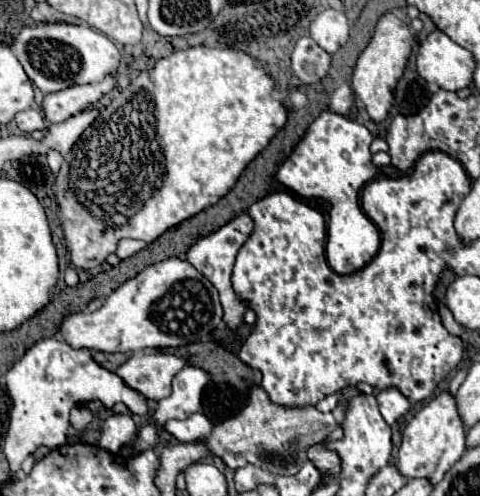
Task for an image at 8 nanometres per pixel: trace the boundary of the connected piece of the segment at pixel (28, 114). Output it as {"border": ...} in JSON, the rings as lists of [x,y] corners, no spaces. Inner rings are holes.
{"border":[[[30,108],[30,110],[24,110],[20,114],[16,114],[16,124],[22,132],[36,132],[36,130],[44,130],[46,128],[46,122],[40,114],[38,108]]]}

